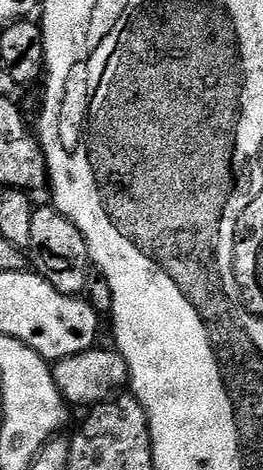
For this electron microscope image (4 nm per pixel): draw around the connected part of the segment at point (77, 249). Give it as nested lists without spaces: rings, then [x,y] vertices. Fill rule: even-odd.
[[[54,204],[39,205],[33,215],[33,231],[29,234],[29,265],[34,272],[70,297],[82,294],[87,288],[87,274],[92,272],[91,256],[81,231],[68,217],[61,215]]]

